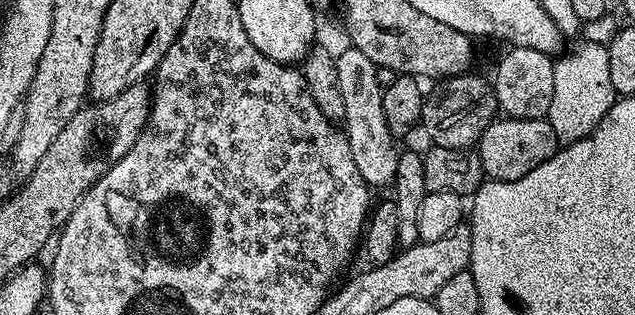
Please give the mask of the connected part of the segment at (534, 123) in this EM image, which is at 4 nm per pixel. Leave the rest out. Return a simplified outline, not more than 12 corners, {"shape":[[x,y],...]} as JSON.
{"shape":[[547,119],[493,120],[475,146],[486,178],[523,179],[551,160]]}

